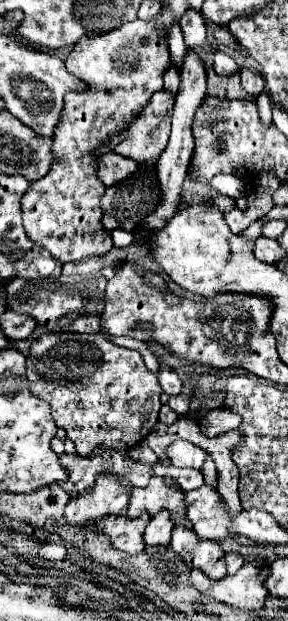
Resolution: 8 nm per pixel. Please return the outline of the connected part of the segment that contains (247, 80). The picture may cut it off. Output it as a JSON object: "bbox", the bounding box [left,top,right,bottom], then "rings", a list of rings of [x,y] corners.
{"bbox":[241,68,265,96],"rings":[[[243,68],[243,70],[241,70],[241,86],[243,86],[249,94],[257,96],[257,94],[265,88],[265,80],[263,80],[261,74],[255,74],[255,72]]]}

